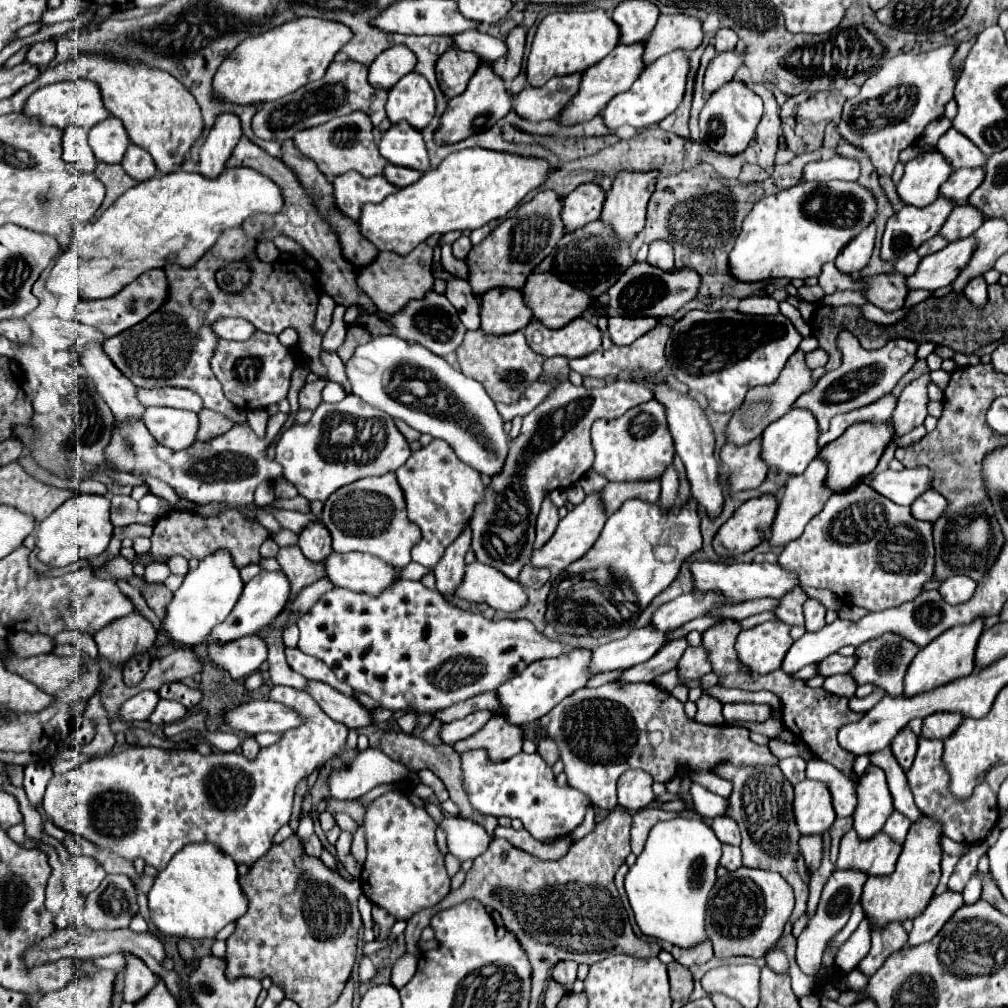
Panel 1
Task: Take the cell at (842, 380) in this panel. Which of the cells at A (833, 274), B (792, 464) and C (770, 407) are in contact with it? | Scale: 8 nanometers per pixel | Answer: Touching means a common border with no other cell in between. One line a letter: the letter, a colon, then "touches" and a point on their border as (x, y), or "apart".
A: apart
B: touches (810, 413)
C: touches (802, 393)

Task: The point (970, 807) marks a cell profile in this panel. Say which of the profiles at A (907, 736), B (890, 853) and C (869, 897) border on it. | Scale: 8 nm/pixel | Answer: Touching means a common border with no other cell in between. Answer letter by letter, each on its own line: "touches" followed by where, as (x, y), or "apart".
A: touches (915, 754)
B: apart
C: touches (936, 821)

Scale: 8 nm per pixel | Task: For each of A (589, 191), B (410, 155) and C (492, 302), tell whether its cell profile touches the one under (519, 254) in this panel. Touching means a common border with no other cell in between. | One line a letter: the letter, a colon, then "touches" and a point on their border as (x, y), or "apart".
A: touches (560, 217)
B: apart
C: touches (501, 287)

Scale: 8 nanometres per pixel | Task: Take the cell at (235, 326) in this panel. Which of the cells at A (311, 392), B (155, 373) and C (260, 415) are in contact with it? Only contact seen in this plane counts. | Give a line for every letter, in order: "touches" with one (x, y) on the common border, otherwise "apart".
A: apart
B: touches (232, 316)
C: apart

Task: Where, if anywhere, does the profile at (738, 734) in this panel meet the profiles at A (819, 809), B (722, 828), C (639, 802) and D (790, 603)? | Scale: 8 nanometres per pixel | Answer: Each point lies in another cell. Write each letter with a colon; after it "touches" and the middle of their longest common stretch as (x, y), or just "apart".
A: apart
B: apart
C: touches (625, 771)
D: apart

